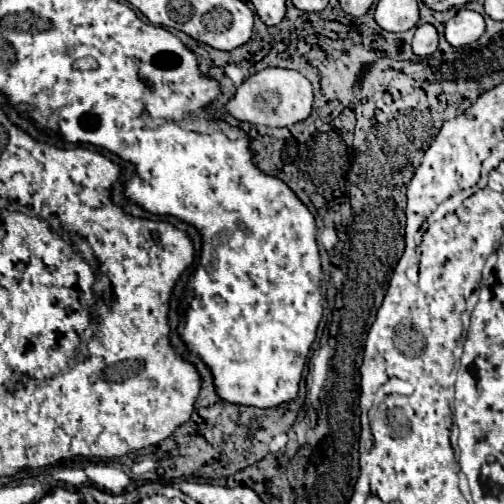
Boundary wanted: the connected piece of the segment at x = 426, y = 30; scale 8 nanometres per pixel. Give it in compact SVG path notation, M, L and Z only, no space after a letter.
M424 23L420 27L416 27L414 39L412 39L412 51L418 57L426 57L432 55L438 49L438 33L434 29L434 25Z

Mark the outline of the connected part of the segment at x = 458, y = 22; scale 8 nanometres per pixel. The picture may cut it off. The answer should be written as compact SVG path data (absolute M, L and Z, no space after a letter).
M460 9L448 23L446 23L446 41L452 47L462 47L474 43L484 33L484 19L480 13L470 9Z

